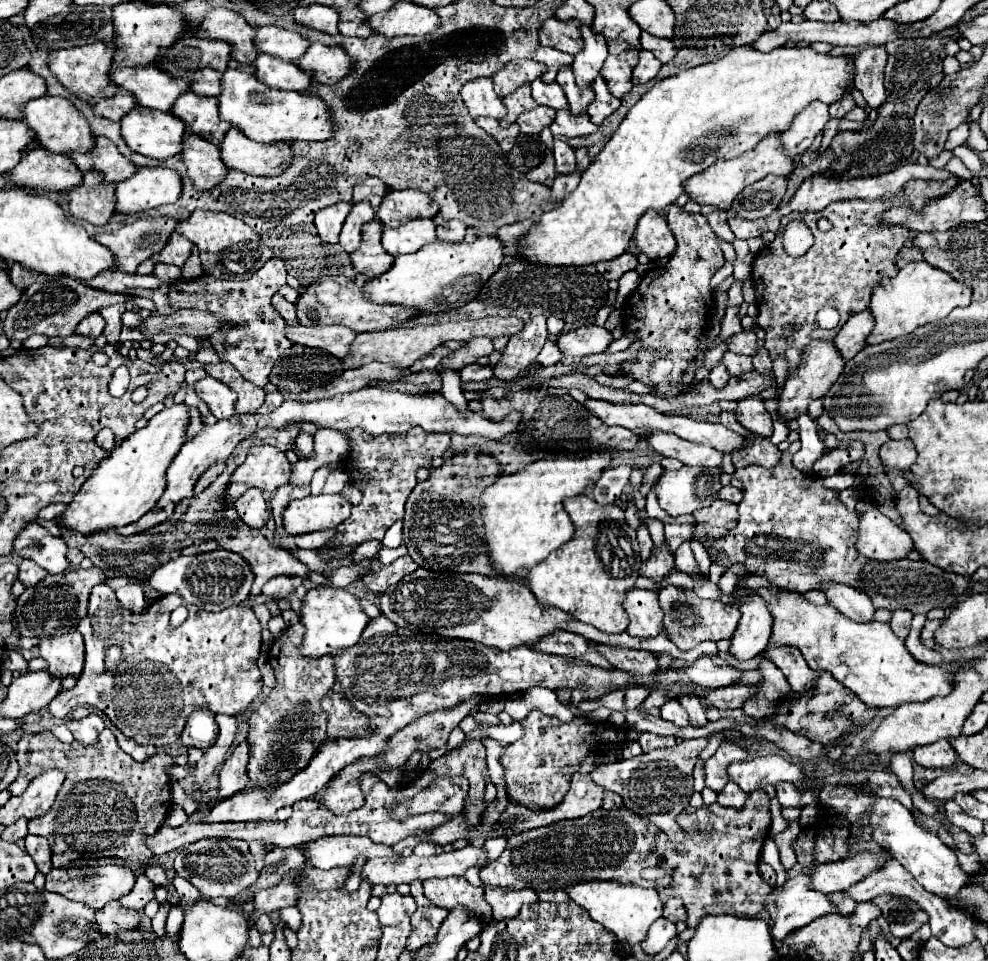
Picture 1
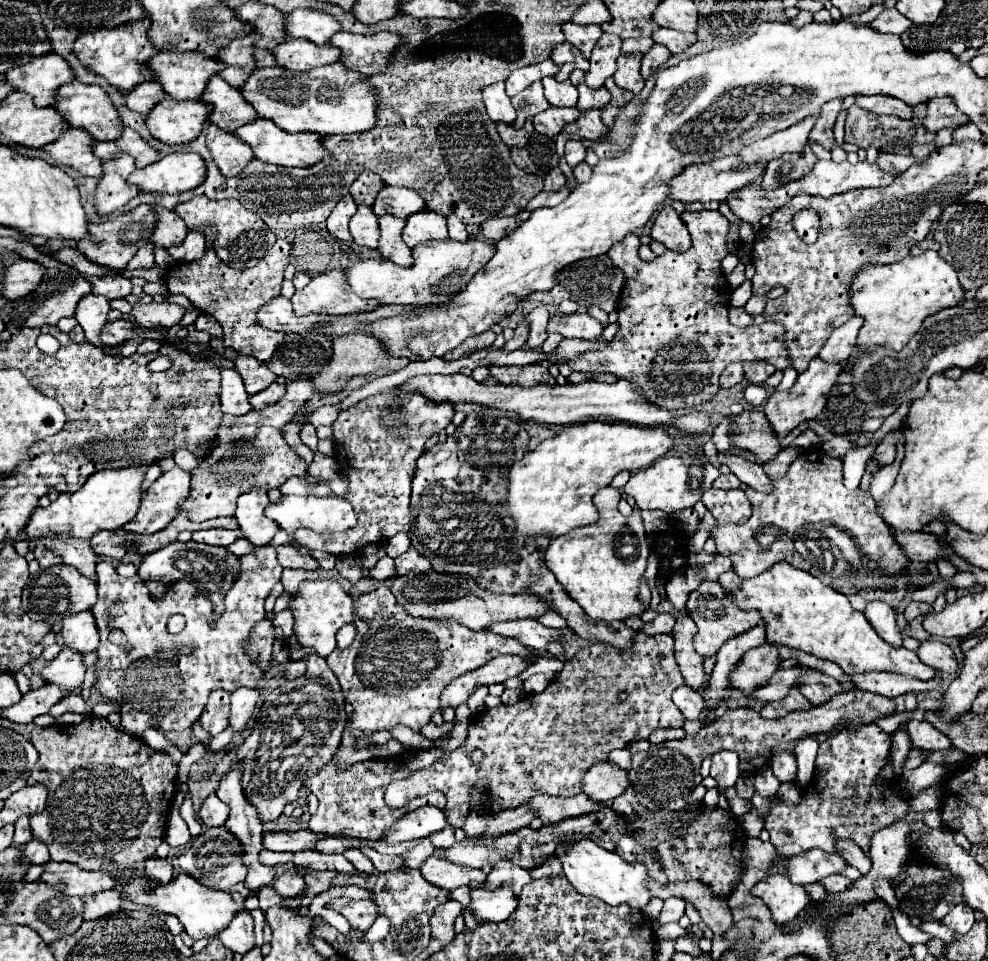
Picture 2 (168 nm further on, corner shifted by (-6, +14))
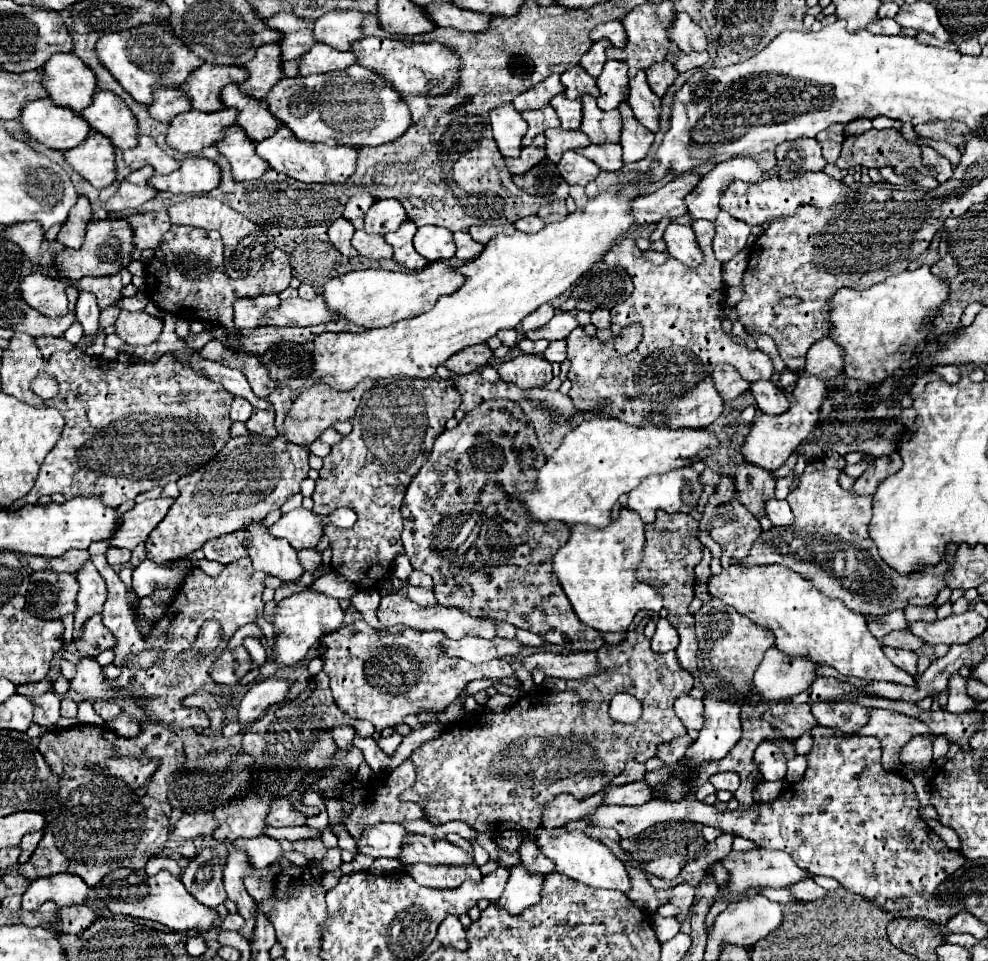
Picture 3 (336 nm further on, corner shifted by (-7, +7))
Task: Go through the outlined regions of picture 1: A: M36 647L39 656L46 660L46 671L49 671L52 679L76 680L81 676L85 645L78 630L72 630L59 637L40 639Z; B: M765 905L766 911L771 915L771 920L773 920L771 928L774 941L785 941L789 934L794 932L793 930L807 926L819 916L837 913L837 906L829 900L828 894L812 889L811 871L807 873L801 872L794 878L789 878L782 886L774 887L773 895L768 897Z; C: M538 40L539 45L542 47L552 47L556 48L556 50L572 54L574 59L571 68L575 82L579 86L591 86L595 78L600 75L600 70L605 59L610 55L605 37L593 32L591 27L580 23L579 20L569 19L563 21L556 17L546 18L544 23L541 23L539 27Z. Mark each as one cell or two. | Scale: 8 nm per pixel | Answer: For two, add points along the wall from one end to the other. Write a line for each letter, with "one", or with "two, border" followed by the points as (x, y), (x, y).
A: one
B: one
C: two, border (580, 23), (581, 45), (574, 54), (574, 57)

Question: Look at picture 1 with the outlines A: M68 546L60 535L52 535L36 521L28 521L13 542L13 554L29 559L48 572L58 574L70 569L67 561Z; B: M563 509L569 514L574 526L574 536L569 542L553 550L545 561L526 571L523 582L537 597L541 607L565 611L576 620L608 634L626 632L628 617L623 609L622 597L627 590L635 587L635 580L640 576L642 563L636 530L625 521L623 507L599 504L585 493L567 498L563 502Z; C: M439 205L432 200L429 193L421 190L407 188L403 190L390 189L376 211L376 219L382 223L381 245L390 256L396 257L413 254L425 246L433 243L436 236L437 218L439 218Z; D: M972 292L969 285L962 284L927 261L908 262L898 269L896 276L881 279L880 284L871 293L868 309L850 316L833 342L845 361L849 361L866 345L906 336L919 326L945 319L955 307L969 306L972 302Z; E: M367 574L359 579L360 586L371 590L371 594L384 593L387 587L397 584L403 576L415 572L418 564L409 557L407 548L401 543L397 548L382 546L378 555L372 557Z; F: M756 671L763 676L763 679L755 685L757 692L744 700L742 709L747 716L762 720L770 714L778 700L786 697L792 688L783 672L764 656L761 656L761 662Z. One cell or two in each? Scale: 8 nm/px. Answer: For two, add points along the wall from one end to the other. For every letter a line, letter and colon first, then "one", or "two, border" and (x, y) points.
A: one
B: one
C: two, border (436, 220), (425, 217), (408, 219), (393, 226), (382, 224)
D: two, border (869, 308), (874, 320), (874, 326), (866, 337), (867, 344)
E: two, border (408, 553), (397, 557), (387, 564), (383, 564), (378, 559), (378, 555)
F: one

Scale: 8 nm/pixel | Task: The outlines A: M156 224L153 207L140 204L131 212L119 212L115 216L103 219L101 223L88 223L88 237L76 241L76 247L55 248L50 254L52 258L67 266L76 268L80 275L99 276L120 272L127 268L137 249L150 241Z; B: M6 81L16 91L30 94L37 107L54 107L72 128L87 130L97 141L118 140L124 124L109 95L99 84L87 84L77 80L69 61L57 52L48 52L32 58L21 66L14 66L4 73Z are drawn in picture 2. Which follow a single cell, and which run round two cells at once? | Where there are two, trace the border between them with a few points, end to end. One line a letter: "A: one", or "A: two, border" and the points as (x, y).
A: two, border (75, 247), (95, 264), (116, 271)
B: two, border (75, 79), (63, 85), (56, 92), (57, 96), (54, 106)

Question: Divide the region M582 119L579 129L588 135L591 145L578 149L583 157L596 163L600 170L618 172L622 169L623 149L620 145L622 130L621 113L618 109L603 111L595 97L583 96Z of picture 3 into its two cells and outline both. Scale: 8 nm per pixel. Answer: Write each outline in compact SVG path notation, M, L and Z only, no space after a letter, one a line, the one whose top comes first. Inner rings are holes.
M583 96L582 119L579 129L588 135L591 144L604 144L610 141L612 144L619 143L622 130L621 113L618 109L603 111L598 107L595 97Z
M605 141L604 144L587 145L587 147L578 149L577 152L596 163L600 170L618 172L624 164L623 149L620 143L612 144L610 141Z

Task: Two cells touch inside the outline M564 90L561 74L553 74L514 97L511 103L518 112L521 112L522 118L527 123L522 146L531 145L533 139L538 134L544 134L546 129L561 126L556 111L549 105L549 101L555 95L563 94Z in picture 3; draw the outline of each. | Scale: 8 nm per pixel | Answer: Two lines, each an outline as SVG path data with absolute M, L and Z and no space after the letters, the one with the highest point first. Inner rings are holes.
M553 74L545 77L539 84L533 85L532 88L516 95L511 103L518 112L541 109L549 104L552 97L563 94L564 90L561 74Z
M546 104L541 109L525 110L521 112L521 115L527 123L527 132L524 134L524 138L522 138L522 146L531 145L533 139L536 138L538 134L544 134L546 129L561 126L556 111L554 111L549 104Z

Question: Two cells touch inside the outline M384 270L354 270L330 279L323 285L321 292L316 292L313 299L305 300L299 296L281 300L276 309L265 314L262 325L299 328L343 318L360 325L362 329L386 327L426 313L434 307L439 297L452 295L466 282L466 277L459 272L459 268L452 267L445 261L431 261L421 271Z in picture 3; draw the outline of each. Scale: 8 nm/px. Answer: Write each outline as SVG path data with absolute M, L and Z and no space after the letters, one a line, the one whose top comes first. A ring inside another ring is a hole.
M431 261L421 271L384 271L385 269L364 269L352 271L326 282L321 289L325 304L339 318L347 319L361 328L375 329L412 319L426 313L442 296L452 295L464 286L466 277L459 268L445 261Z
M316 292L310 300L301 297L281 300L276 309L269 310L262 319L263 326L308 327L334 321L339 315L325 304L324 295Z

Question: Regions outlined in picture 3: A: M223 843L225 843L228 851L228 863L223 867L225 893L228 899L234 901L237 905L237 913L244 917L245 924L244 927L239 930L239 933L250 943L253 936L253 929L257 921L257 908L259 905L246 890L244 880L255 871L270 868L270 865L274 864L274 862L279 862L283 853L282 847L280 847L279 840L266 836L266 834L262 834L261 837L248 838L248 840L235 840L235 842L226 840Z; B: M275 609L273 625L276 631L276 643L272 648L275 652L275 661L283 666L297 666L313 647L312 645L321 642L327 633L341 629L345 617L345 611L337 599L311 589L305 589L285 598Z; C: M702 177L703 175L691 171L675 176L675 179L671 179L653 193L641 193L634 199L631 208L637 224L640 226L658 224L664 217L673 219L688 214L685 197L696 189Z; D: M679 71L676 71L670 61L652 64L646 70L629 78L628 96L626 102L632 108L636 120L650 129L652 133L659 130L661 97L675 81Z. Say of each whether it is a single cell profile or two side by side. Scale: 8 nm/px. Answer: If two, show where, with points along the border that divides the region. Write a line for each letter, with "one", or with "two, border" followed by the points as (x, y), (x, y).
A: two, border (235, 842), (237, 846), (244, 850), (247, 859), (258, 869)
B: one
C: one
D: two, border (645, 70), (644, 73), (648, 86), (660, 97)

